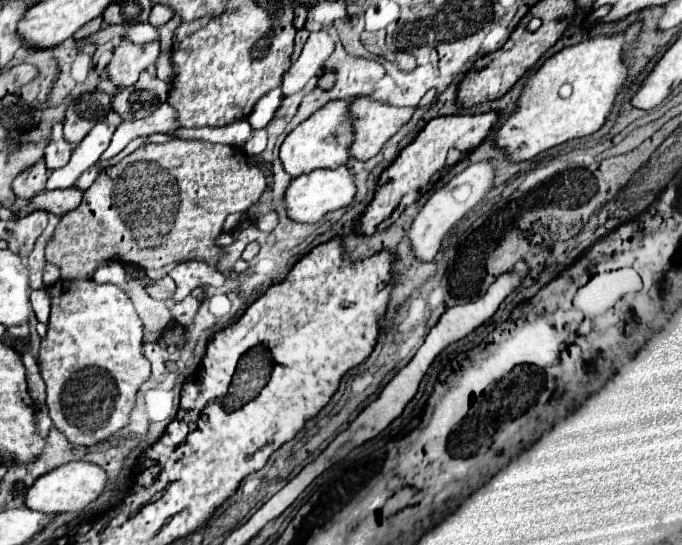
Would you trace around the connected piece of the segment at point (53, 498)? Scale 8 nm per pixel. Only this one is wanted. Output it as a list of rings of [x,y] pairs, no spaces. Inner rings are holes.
[[[68,462],[60,468],[54,468],[52,472],[42,474],[42,478],[38,478],[38,482],[34,482],[34,486],[28,490],[24,506],[52,516],[60,512],[80,512],[100,496],[104,484],[106,484],[106,472],[100,466],[96,464],[90,466],[88,462]]]

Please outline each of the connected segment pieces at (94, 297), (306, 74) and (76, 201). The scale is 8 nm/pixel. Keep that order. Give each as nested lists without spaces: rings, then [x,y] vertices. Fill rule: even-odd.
[[[58,280],[48,288],[48,292],[50,320],[48,332],[40,340],[38,354],[40,374],[46,384],[48,414],[54,426],[72,444],[94,446],[128,424],[130,410],[136,402],[136,390],[150,376],[150,362],[142,354],[142,320],[136,314],[132,300],[110,282],[96,284],[94,280]]]
[[[324,30],[312,32],[308,42],[304,44],[300,58],[290,66],[290,70],[282,78],[282,86],[280,86],[282,94],[284,96],[296,94],[304,88],[304,84],[310,78],[320,76],[322,66],[332,52],[334,52],[334,40],[330,38],[330,34],[326,34]]]
[[[70,188],[70,190],[42,190],[42,194],[38,194],[38,198],[34,198],[34,202],[28,202],[24,208],[20,208],[18,212],[14,212],[14,220],[24,218],[28,212],[34,210],[48,210],[56,216],[64,216],[72,210],[76,210],[82,202],[82,190]]]

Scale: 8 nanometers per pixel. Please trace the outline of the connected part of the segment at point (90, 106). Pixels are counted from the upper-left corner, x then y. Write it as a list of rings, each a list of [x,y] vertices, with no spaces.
[[[90,92],[72,100],[64,116],[64,138],[74,146],[80,144],[94,124],[106,120],[110,110],[110,96],[102,92]]]

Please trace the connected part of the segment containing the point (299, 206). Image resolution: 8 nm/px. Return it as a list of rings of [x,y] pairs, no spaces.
[[[338,166],[334,170],[332,168],[312,170],[310,174],[302,174],[290,182],[290,186],[286,188],[286,194],[284,194],[284,208],[286,208],[288,218],[292,218],[294,222],[312,224],[312,222],[318,222],[324,214],[348,206],[352,202],[354,194],[356,194],[354,178],[346,166]]]

